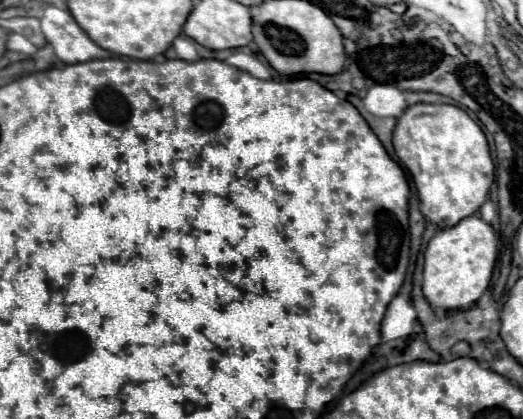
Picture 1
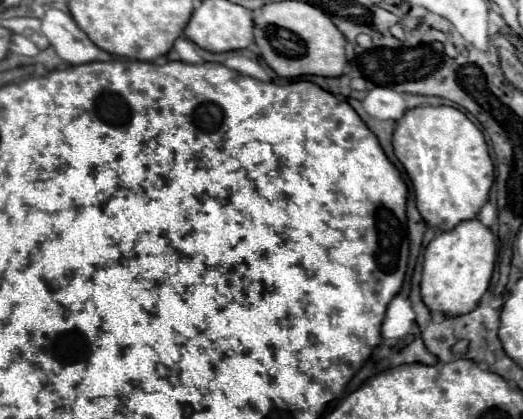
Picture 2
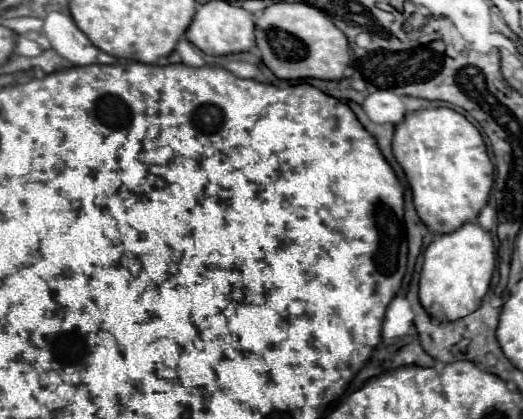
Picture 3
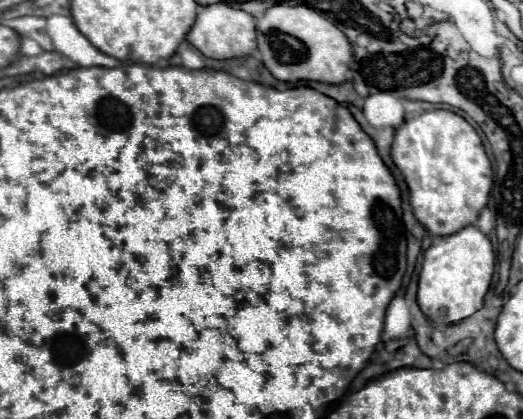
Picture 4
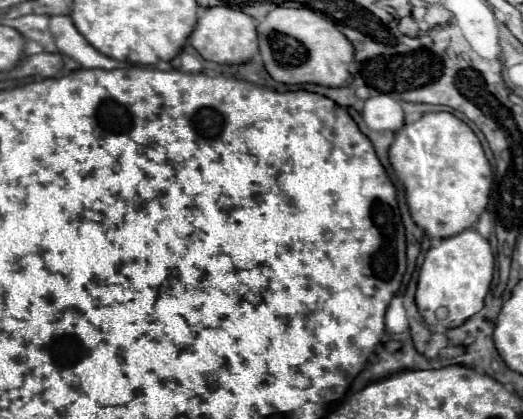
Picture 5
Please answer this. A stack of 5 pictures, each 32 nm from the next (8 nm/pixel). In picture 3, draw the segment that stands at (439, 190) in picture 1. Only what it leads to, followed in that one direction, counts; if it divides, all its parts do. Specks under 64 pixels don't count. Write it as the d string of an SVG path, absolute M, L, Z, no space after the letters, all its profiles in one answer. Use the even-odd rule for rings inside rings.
M424 108L414 114L408 114L396 126L392 148L396 160L400 162L400 166L408 176L414 194L416 212L432 232L450 232L450 228L458 228L462 220L478 218L480 210L488 202L488 194L494 184L494 166L486 154L486 144L482 140L482 134L474 124L466 120L466 116L462 116L452 108Z

